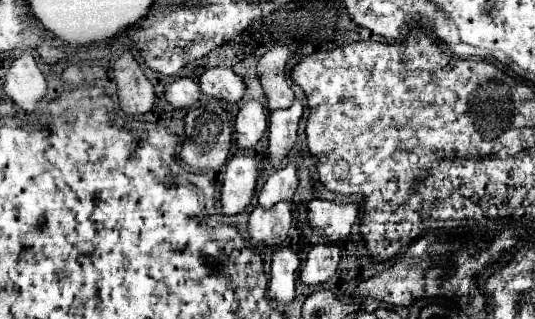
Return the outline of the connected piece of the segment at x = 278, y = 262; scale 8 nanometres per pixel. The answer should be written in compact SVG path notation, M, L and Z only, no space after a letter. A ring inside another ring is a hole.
M278 247L272 255L272 269L268 281L268 297L278 299L282 303L290 303L294 299L296 271L300 267L300 255L296 249Z

